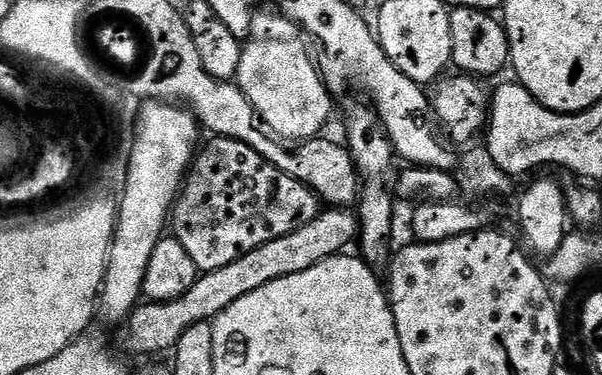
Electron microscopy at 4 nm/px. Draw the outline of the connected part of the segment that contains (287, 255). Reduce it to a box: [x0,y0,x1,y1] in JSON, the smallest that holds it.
[112,209,359,358]

